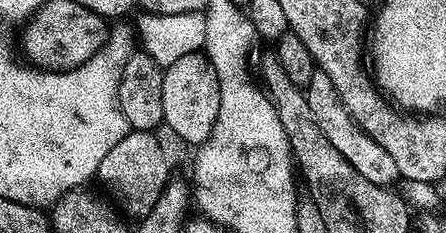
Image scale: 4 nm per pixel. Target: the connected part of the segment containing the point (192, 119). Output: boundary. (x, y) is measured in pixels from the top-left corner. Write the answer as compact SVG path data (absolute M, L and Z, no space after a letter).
M202 51L187 54L177 62L163 68L161 86L161 106L163 124L171 127L175 136L180 136L187 144L204 144L217 122L217 110L221 106L221 90L217 82L217 70Z

